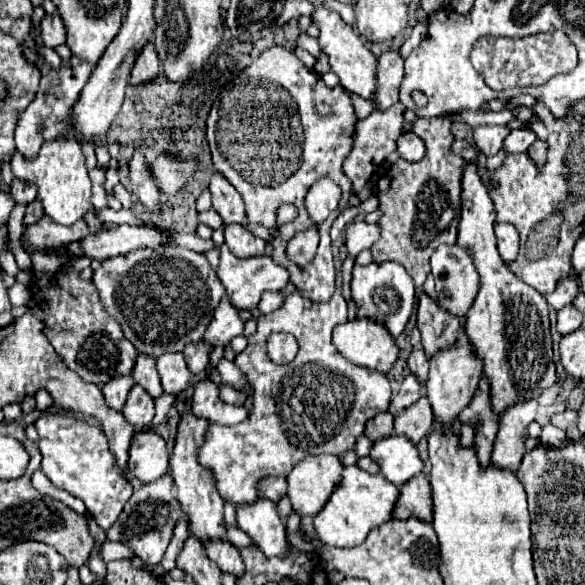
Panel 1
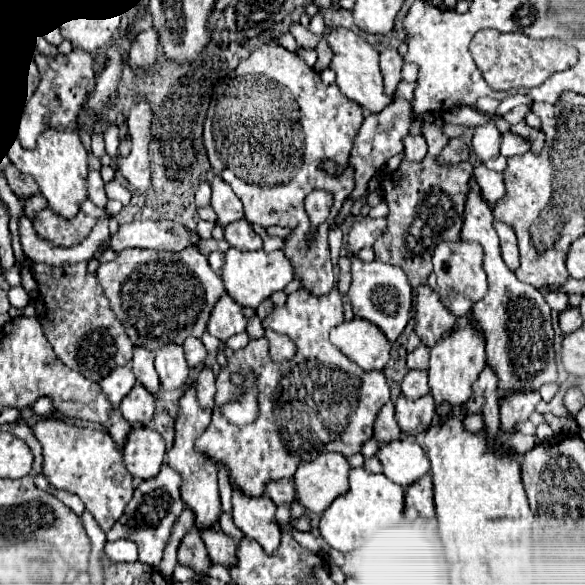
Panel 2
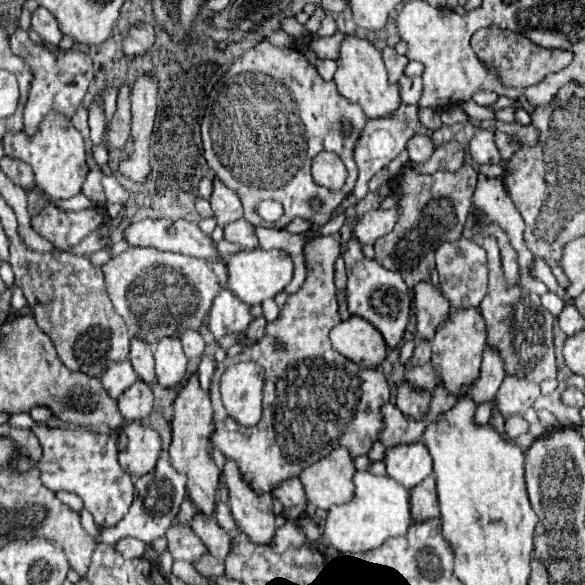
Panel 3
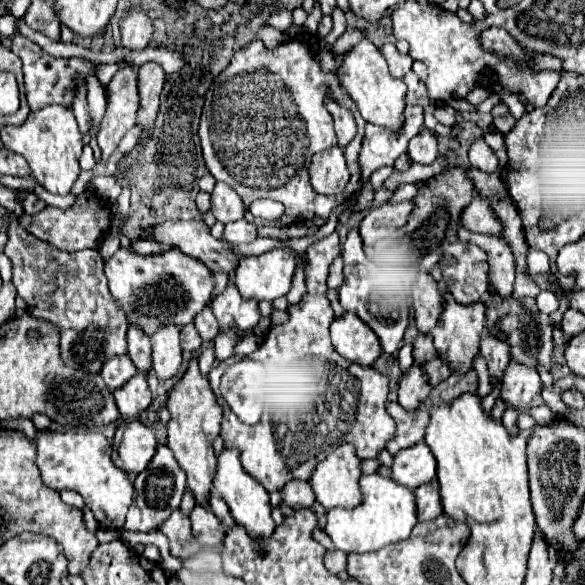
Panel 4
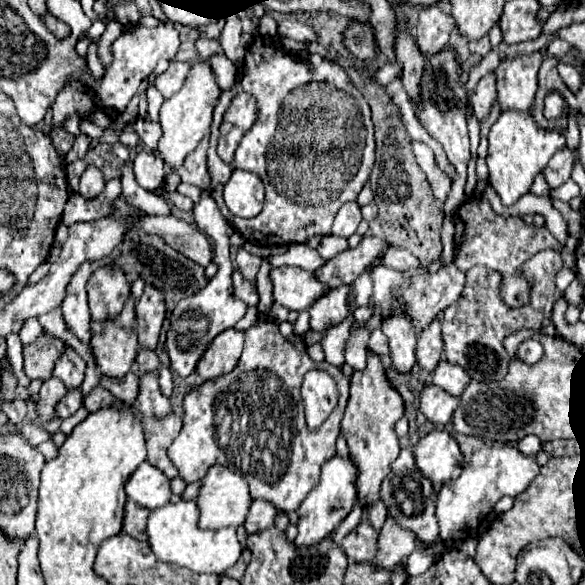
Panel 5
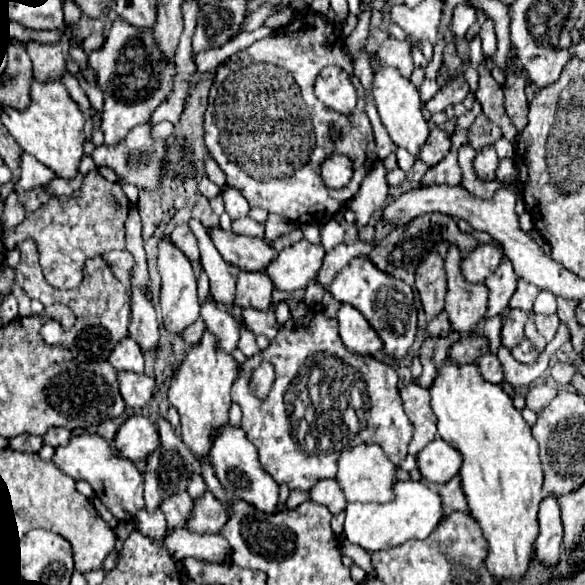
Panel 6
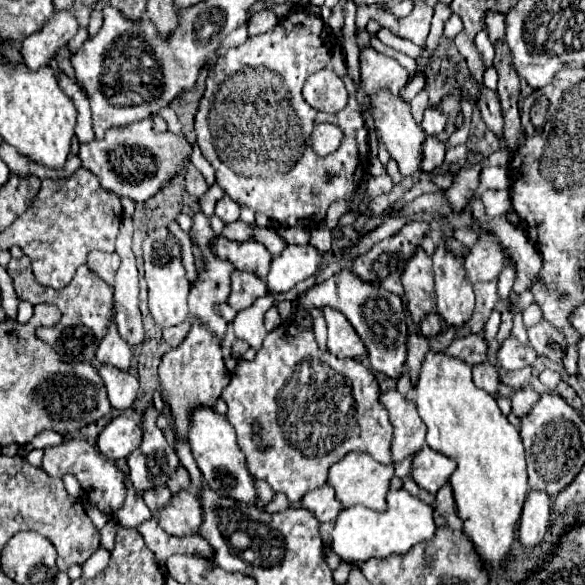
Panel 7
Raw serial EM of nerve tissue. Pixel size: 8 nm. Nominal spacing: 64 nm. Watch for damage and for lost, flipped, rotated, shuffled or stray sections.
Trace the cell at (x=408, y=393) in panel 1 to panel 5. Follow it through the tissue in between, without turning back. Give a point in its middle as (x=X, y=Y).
(x=127, y=389)

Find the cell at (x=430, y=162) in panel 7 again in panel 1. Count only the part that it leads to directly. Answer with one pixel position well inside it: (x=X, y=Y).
(x=410, y=146)

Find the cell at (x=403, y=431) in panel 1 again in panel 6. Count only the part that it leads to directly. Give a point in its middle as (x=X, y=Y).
(x=433, y=355)

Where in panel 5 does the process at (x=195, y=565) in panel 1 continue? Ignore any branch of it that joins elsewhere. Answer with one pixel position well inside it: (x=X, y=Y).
(x=392, y=543)

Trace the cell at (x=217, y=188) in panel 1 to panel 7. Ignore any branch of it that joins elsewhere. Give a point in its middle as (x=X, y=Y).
(x=228, y=211)

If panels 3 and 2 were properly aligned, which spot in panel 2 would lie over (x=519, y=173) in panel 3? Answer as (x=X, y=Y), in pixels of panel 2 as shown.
(x=519, y=173)

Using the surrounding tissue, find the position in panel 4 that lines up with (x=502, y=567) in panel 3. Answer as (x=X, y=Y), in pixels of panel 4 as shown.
(x=502, y=567)

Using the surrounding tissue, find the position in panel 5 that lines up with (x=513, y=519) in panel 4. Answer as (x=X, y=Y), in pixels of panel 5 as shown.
(x=54, y=539)

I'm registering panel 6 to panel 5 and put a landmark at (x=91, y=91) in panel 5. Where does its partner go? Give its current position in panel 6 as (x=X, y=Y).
(x=482, y=60)

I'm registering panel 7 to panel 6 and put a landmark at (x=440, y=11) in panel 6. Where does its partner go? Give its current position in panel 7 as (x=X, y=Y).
(x=434, y=18)

